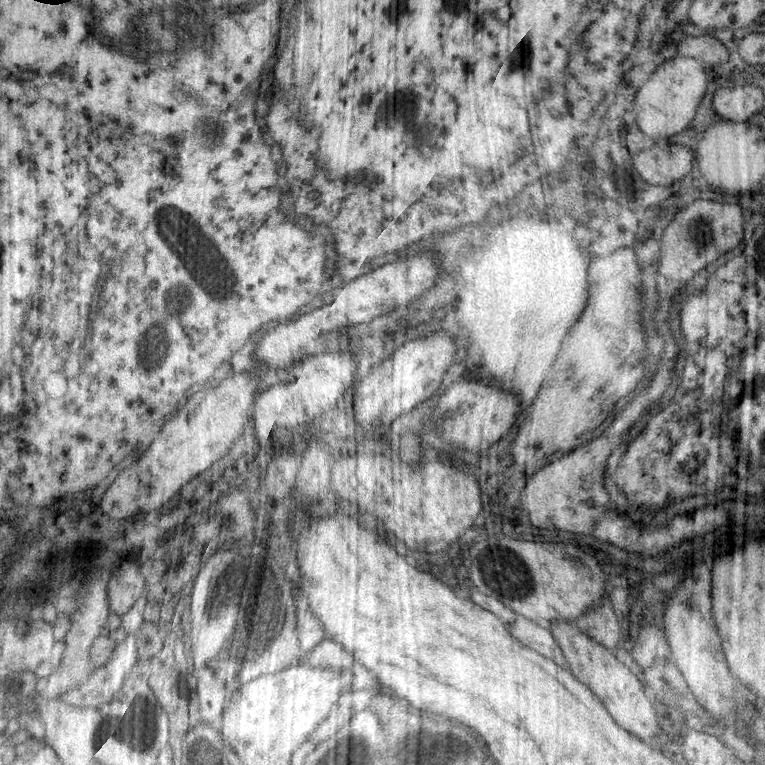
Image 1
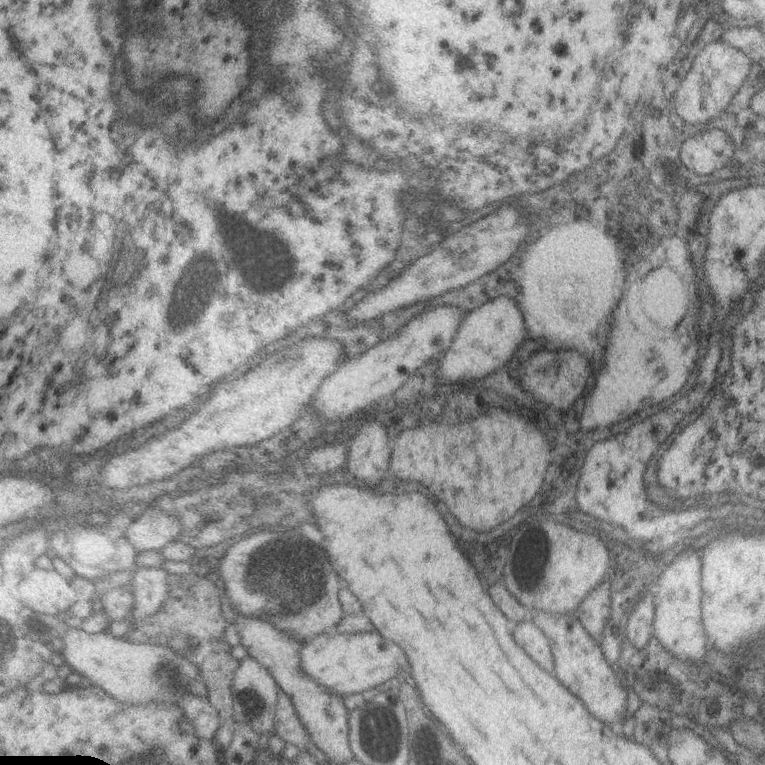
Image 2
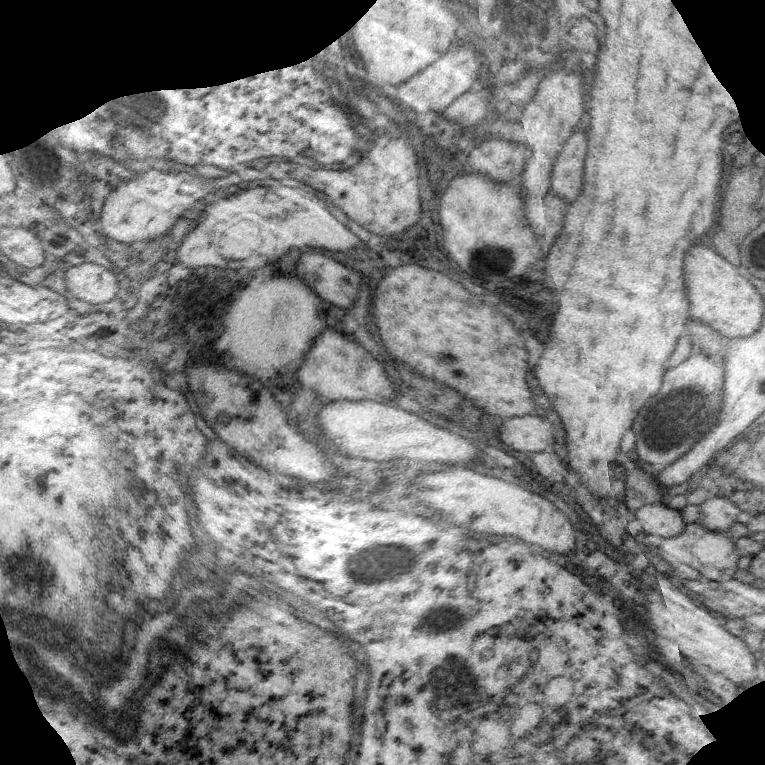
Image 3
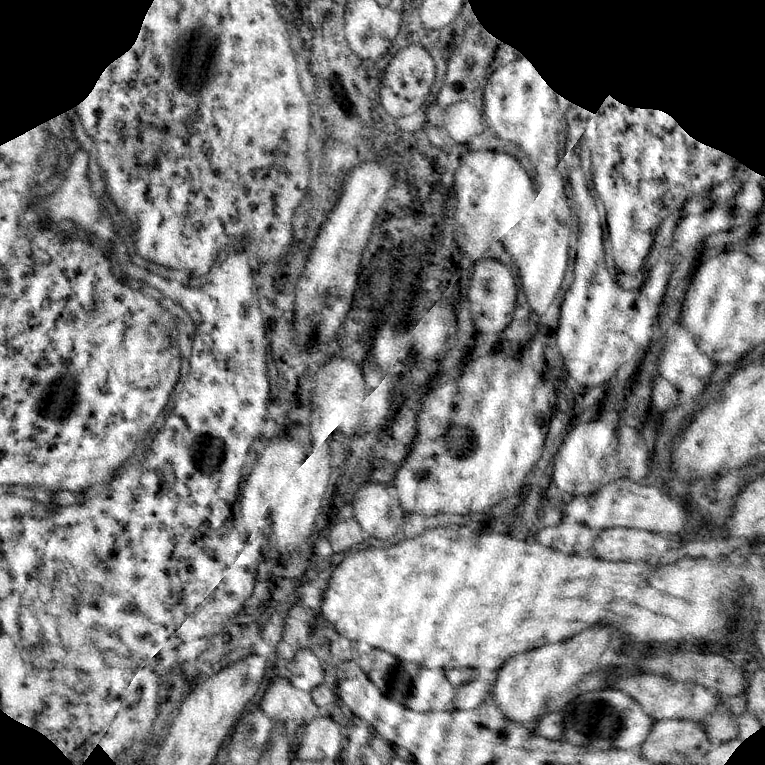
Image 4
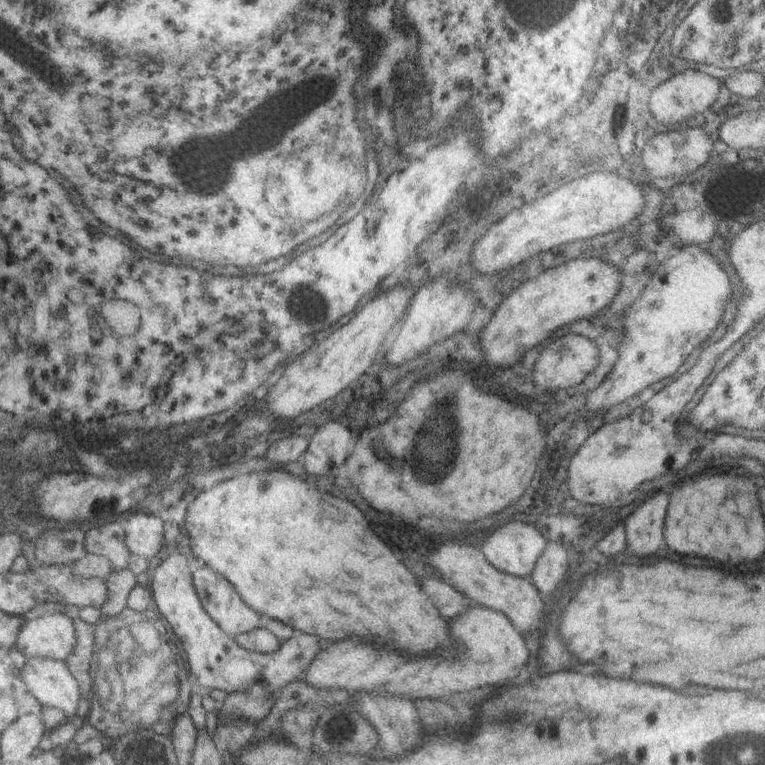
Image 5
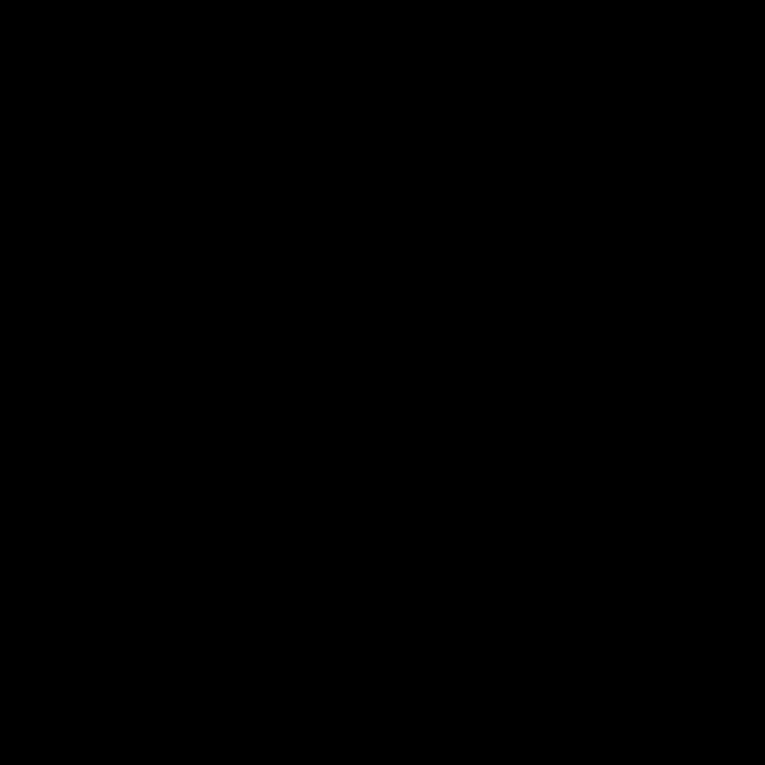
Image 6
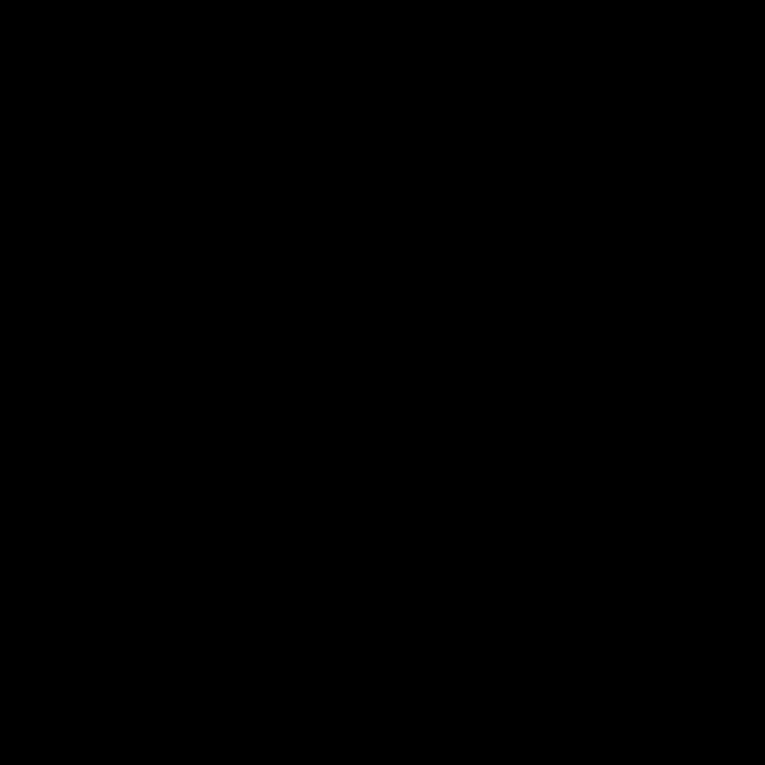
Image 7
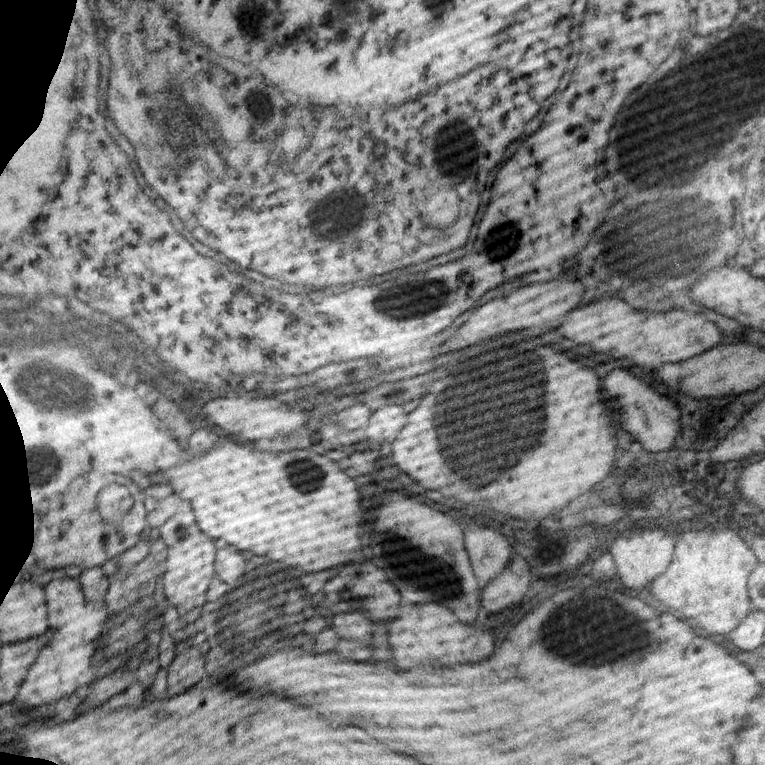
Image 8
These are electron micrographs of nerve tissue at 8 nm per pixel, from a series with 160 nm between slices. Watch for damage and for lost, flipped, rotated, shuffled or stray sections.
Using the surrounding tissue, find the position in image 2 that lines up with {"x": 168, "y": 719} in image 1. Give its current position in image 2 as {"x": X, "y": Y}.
{"x": 212, "y": 670}

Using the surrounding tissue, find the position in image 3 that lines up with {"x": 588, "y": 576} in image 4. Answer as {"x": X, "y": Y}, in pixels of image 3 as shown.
{"x": 598, "y": 233}

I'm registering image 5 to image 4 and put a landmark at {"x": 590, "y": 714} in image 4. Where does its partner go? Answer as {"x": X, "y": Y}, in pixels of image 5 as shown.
{"x": 338, "y": 741}

